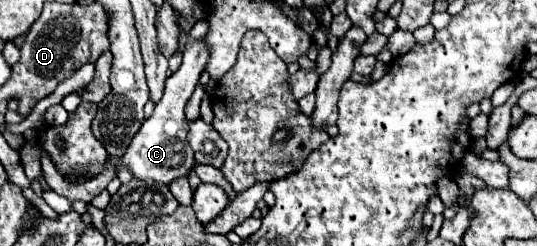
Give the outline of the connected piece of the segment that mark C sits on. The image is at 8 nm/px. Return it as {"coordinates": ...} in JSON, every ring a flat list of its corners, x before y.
{"coordinates":[[190,39,186,43,186,49,184,49,182,57,184,59,182,59,180,69,172,77,168,77,168,81,166,81,164,97,160,99,160,103,156,103,156,109,154,109,152,117,142,123,140,131,134,135,132,143,128,145,126,155,120,161,128,169,132,169,134,177,152,179,156,183,170,185,172,181,176,181,180,177,188,177,188,173,196,165,192,147,188,145,188,139,186,139,188,121,184,117,184,105,192,97,192,93,194,93,194,89,198,85,200,73,206,69,208,45,204,45,202,39]]}

